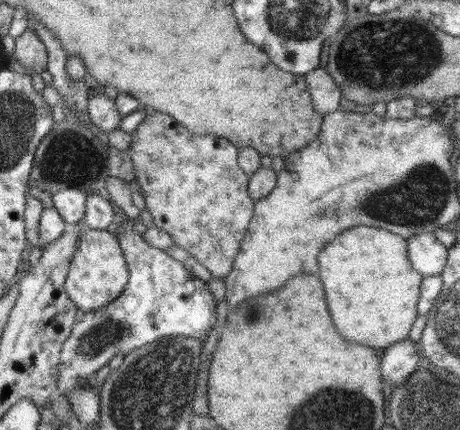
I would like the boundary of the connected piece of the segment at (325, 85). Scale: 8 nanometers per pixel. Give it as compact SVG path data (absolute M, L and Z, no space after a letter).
M317 67L304 75L315 112L325 116L329 112L338 111L342 102L339 86L333 81L327 69Z

